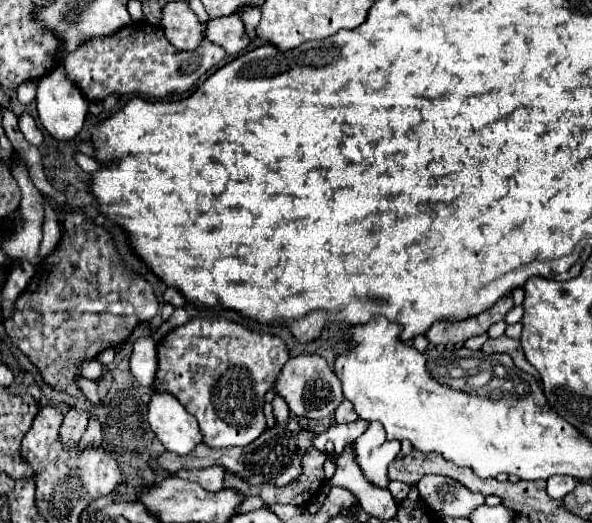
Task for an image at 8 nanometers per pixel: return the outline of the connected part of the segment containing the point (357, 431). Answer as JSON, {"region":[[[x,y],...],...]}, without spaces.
{"region":[[[358,419],[358,421],[354,421],[354,423],[346,423],[346,425],[332,425],[332,427],[326,429],[324,433],[314,435],[312,445],[314,445],[316,449],[320,449],[320,451],[328,445],[328,447],[334,449],[334,453],[340,455],[340,453],[344,451],[344,447],[346,447],[348,443],[354,443],[366,429],[368,429],[368,423],[362,421],[362,419]]]}

